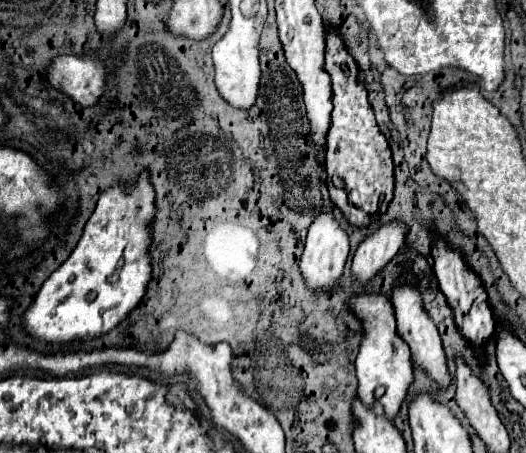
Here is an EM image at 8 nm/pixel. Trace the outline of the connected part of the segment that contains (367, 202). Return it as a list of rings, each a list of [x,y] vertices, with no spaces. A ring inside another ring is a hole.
[[[325,26],[325,70],[329,72],[333,82],[333,122],[327,134],[327,160],[325,160],[327,188],[333,204],[343,210],[343,214],[353,226],[367,226],[373,218],[373,212],[375,210],[379,210],[379,214],[385,212],[393,198],[393,158],[387,138],[381,134],[375,120],[375,112],[367,100],[365,76],[333,26]]]

